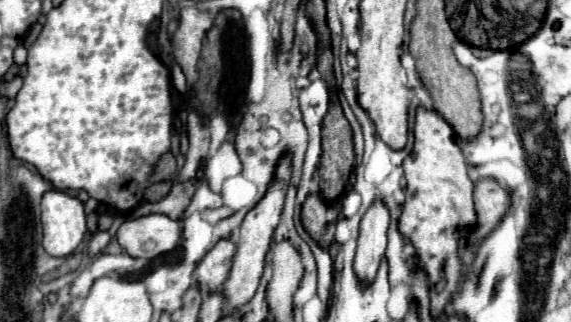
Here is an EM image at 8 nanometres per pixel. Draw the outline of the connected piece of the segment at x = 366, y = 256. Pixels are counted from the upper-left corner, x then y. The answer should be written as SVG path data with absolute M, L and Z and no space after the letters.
M377 201L361 219L361 233L359 233L357 255L353 263L355 275L361 285L373 283L377 275L377 269L385 257L387 227L389 227L389 211L385 205Z

